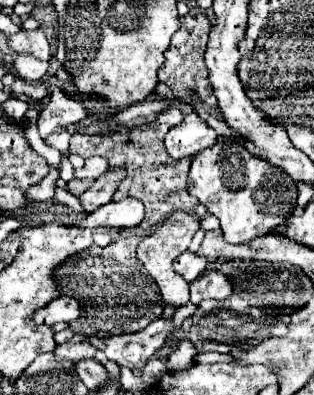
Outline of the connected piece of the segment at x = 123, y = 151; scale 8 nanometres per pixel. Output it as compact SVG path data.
M168 108L164 110L154 122L146 124L144 128L122 128L114 136L84 136L84 134L74 134L70 138L70 152L78 154L82 158L90 156L102 156L108 160L110 168L114 166L124 166L126 176L124 182L116 188L114 200L122 200L124 196L134 196L144 202L146 216L144 216L144 228L158 226L168 214L176 210L188 210L192 212L198 202L186 192L186 176L190 170L192 158L182 158L182 160L172 160L166 154L164 148L164 136L168 134L170 128L178 126L184 120L184 114L178 108Z

